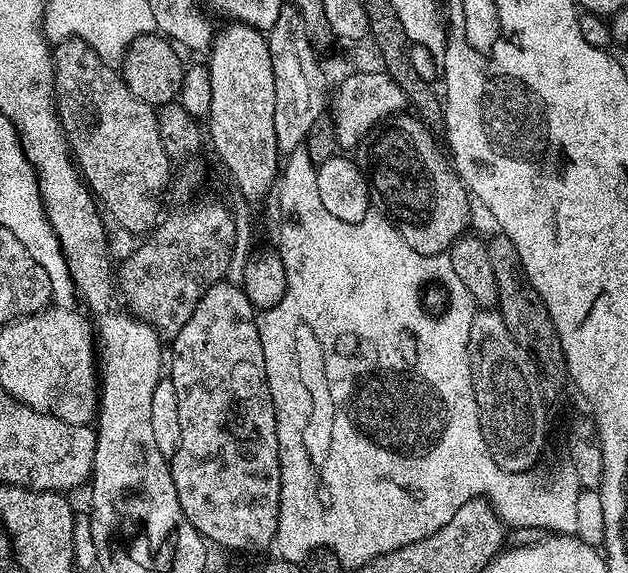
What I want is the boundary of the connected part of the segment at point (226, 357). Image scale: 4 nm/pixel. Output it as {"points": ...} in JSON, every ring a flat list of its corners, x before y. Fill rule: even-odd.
{"points":[[223,281,212,285,200,297,192,317,184,324,184,329,176,333,168,351,168,378,176,389,176,401,180,408,180,445,176,453,169,456,172,481,176,485,176,497,180,497,180,509,184,509,184,517,192,521,192,525,202,538,218,547,227,547,230,551,262,551,273,544,278,528,278,510,280,509,280,465,278,464,278,434,276,433,276,409,272,401,272,393,268,389,266,370,264,369,264,349,260,345,256,308,250,303,241,286,237,282]]}

